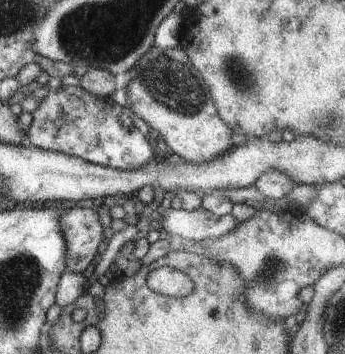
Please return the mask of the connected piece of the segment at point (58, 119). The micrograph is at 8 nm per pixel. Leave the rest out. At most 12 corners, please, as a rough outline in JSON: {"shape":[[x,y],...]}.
{"shape":[[49,88],[27,141],[119,170],[157,156],[113,94]]}

